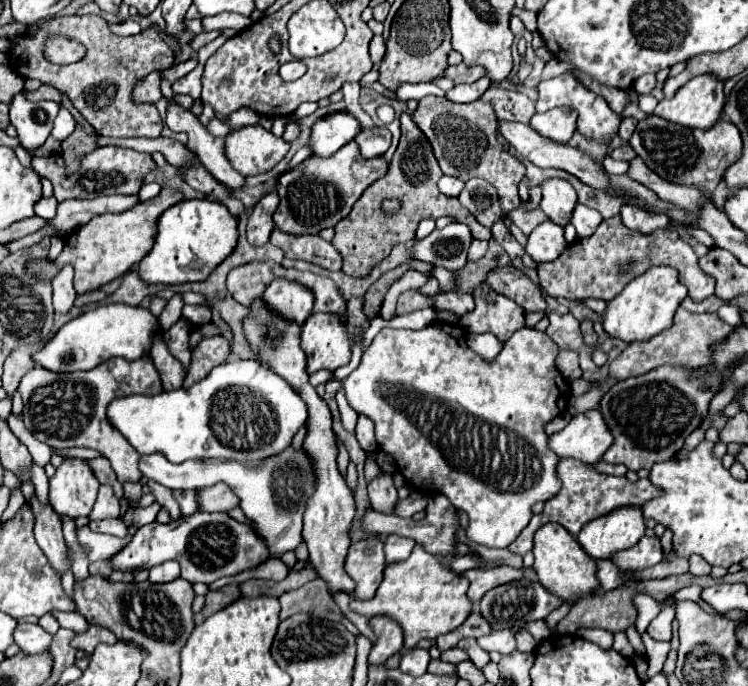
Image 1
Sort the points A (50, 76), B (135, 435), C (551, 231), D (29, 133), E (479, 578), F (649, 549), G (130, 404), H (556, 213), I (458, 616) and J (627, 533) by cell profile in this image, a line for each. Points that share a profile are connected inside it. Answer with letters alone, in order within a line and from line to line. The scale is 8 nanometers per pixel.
A
B G
C
D
E
F
H
I
J

